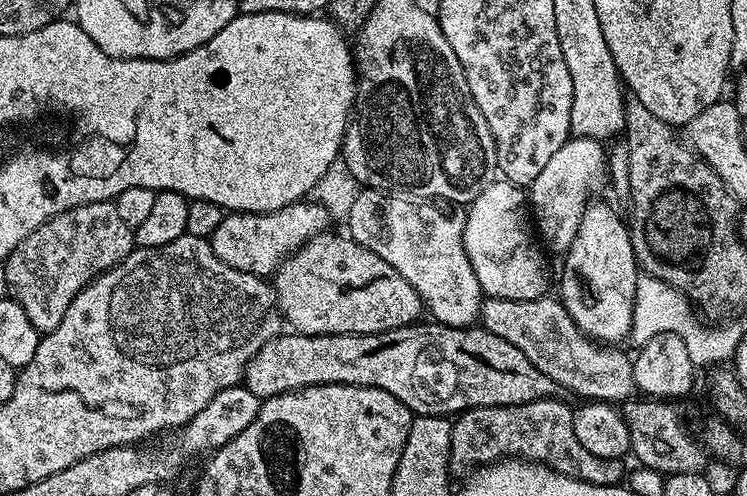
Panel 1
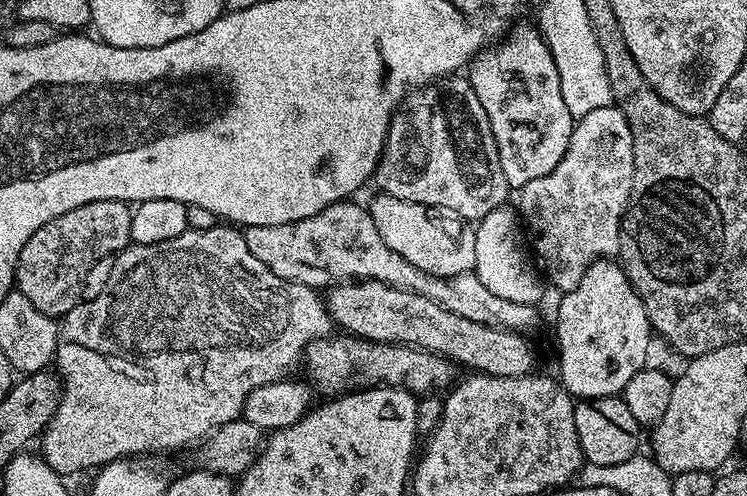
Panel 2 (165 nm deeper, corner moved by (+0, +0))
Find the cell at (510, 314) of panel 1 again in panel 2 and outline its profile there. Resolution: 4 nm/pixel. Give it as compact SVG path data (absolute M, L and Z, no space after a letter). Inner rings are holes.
M351 199L339 200L334 206L326 206L326 210L322 210L310 218L302 218L298 222L290 222L282 226L244 228L246 246L250 249L250 254L254 254L254 258L258 258L258 262L266 262L266 266L270 266L270 270L274 270L274 274L278 278L305 284L308 288L324 290L341 282L377 280L386 282L395 288L410 290L414 294L422 294L424 298L430 298L430 302L438 302L438 306L442 306L454 314L462 314L462 318L470 318L470 322L482 322L482 326L505 328L521 334L527 333L529 331L527 328L535 326L537 309L533 305L510 302L499 294L493 294L487 286L482 286L475 271L463 272L457 276L431 276L424 270L418 270L418 266L410 266L410 262L406 262L406 258L402 258L402 254L390 250L390 246L386 246L386 242L382 242L382 234L378 234L378 226L374 226L371 211L365 205L363 208L360 204L352 203L356 202Z

